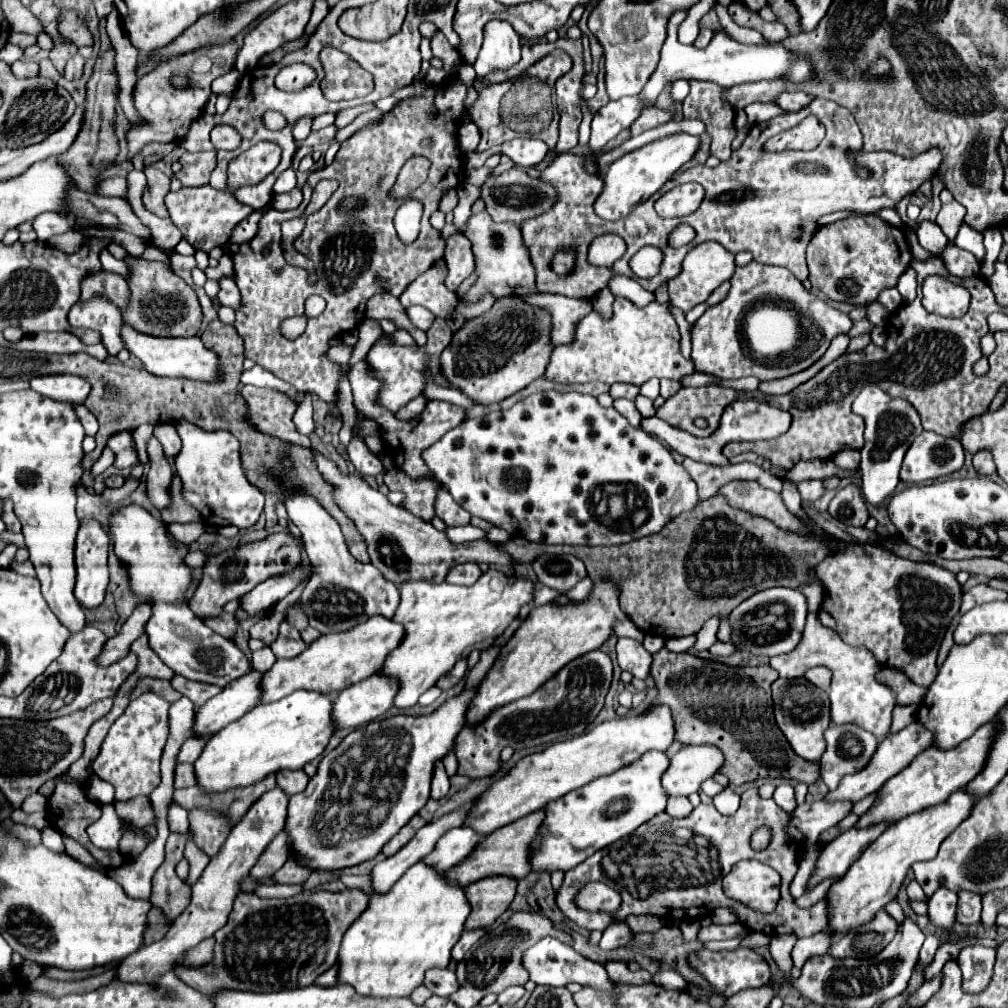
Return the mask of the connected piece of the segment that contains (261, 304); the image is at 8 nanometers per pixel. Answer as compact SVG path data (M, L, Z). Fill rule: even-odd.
M452 73L444 85L426 87L422 97L398 101L388 113L382 115L378 123L356 131L350 139L346 139L330 165L310 175L310 181L302 187L304 201L300 203L300 207L292 211L268 209L262 215L258 235L252 241L240 245L232 255L234 273L242 295L242 307L236 309L234 327L244 339L244 355L248 359L260 363L266 371L288 381L298 391L314 391L330 407L336 405L338 381L348 373L348 365L338 365L326 357L330 341L358 327L356 311L362 309L372 295L392 291L394 297L400 297L418 275L430 269L432 263L436 259L442 259L444 255L444 239L440 237L440 231L432 229L428 219L438 209L440 199L464 181L464 159L458 145L458 129L460 119L466 115L464 101L468 89L470 85L466 85L458 73ZM426 137L434 137L434 145L422 147L422 139ZM414 155L428 157L432 161L432 167L428 179L420 185L420 189L412 193L412 197L424 201L424 217L418 239L406 245L398 239L392 225L398 205L402 205L406 199L396 199L390 195L390 191L402 165ZM322 179L336 179L340 187L320 211L308 217L302 235L294 239L296 251L314 261L318 279L310 283L306 277L306 269L294 267L284 259L284 251L280 245L280 225L274 225L274 221L282 223L302 215L306 205L310 203L314 185ZM346 197L370 197L370 211L356 213L352 221L344 221L344 225L340 225L340 217L344 215L338 213L338 205ZM264 247L270 247L270 253L264 255ZM322 253L328 253L328 271L324 267ZM310 295L324 297L324 301L328 303L324 313L316 319L308 319L306 331L300 337L286 339L280 333L280 323L288 317L304 315L304 301Z

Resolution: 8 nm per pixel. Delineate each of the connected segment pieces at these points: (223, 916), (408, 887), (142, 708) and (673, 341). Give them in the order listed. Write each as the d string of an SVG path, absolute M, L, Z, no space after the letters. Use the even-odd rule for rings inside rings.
M274 787L272 791L264 793L248 809L248 813L230 831L230 835L228 835L226 843L222 845L220 853L210 859L210 863L204 869L202 877L192 887L190 905L174 921L174 925L170 927L170 931L166 933L166 937L162 941L158 941L158 943L152 943L152 945L144 947L144 949L138 949L138 953L132 953L130 957L126 957L120 963L116 977L120 977L122 981L152 983L156 977L164 975L176 963L180 963L182 961L182 955L188 949L196 947L206 937L212 937L216 933L216 929L220 929L224 925L224 921L228 921L228 913L232 911L232 903L234 903L234 899L238 895L240 881L250 873L250 869L254 867L254 863L258 861L258 857L262 855L262 851L266 849L266 845L284 829L288 801L290 801L290 797L280 787Z
M418 861L392 885L386 893L374 893L372 881L368 875L342 875L340 880L351 888L360 886L370 893L368 909L350 925L350 929L344 933L344 941L340 947L340 981L354 985L356 993L360 995L372 995L372 997L410 997L410 993L422 985L424 973L430 967L448 967L450 963L450 951L460 939L464 931L466 917L470 915L472 907L468 903L466 891L462 885L448 885L448 879L444 877L444 871L438 871L424 861Z
M144 693L144 697L130 701L126 711L110 727L110 731L100 747L100 753L98 753L96 761L92 763L92 771L100 779L106 779L108 783L114 785L114 789L116 789L114 801L128 801L138 795L150 795L160 785L160 755L162 755L162 749L164 749L164 743L168 737L168 709L170 709L168 701L164 701L162 697L156 697L154 693Z
M614 297L610 319L604 319L598 311L588 313L578 323L574 341L556 347L556 353L552 353L552 361L544 373L544 379L562 385L590 381L602 381L608 385L642 385L652 377L672 379L680 383L682 377L694 373L694 365L680 353L680 333L670 309L670 301L658 303L654 299L646 307L636 307L624 297Z

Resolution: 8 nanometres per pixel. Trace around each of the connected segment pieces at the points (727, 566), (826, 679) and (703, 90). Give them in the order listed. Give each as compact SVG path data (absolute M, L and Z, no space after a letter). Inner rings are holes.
M714 495L700 501L694 513L684 513L672 519L656 535L612 547L572 547L572 553L586 565L586 571L594 583L606 577L614 579L620 589L620 607L640 631L662 637L684 637L698 633L714 615L718 615L720 621L726 619L736 605L756 591L774 585L800 589L810 581L810 573L814 573L818 563L824 559L824 553L828 553L828 543L816 545L816 541L808 541L808 537L780 533L772 521L764 521L764 517L748 517L748 513L736 513L736 509L724 505L724 497ZM740 561L742 571L732 565Z
M812 667L812 669L806 671L804 677L806 677L812 685L816 685L818 689L824 689L824 691L830 689L832 673L828 673L828 669L824 669L824 667Z
M690 83L690 95L684 99L684 119L702 119L712 137L712 155L728 161L732 155L732 141L736 139L734 109L722 101L724 87L712 83Z

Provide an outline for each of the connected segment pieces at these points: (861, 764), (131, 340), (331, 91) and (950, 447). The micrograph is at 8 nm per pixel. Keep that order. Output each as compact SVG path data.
M830 725L826 733L828 749L820 759L822 779L834 791L844 775L854 775L864 769L874 755L878 741L856 725Z
M122 323L122 341L124 341L124 349L138 357L146 371L150 371L152 375L160 375L160 377L186 377L186 379L196 379L196 381L214 381L220 379L220 371L218 371L218 359L216 355L206 349L202 345L200 339L196 337L188 337L188 339L164 339L164 337L152 337L146 333L140 333L136 329L132 329L130 325Z
M326 46L322 49L319 58L325 71L320 89L324 97L328 97L330 101L366 97L373 91L372 74L362 69L346 53Z
M922 431L904 455L900 479L908 483L926 483L946 477L962 465L964 449L956 439Z

